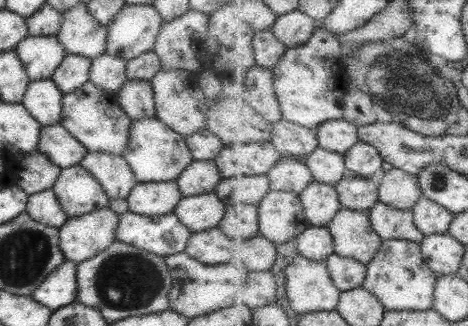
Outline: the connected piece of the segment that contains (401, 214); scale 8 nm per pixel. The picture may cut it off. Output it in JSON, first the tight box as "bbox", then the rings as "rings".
{"bbox":[368,203,425,243],"rings":[[[376,203],[375,207],[368,211],[376,233],[383,239],[412,240],[421,243],[425,238],[415,224],[415,212],[411,209],[399,209],[391,204]]]}

